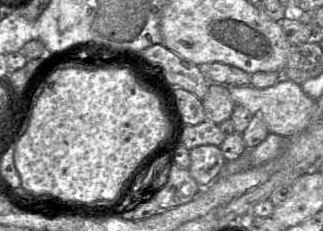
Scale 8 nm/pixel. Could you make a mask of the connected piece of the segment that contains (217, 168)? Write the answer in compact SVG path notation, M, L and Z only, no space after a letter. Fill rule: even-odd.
M200 145L190 150L189 171L200 187L209 186L227 162L219 146Z

